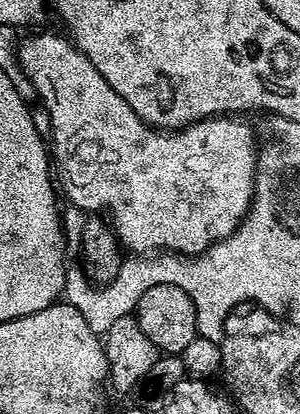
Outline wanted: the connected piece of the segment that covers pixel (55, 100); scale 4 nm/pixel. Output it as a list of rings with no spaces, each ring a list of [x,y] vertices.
[[[61,33],[58,35],[29,35],[25,40],[21,39],[17,44],[17,62],[21,64],[23,73],[27,73],[31,85],[35,85],[40,106],[45,107],[49,114],[51,159],[55,164],[55,175],[59,180],[60,190],[61,187],[65,190],[66,197],[79,210],[89,211],[85,213],[100,213],[107,217],[113,232],[117,234],[117,242],[126,252],[176,253],[186,257],[202,255],[213,243],[229,236],[240,225],[242,217],[249,212],[249,204],[255,198],[253,184],[257,173],[259,143],[253,140],[252,129],[247,124],[237,120],[240,118],[210,117],[200,119],[199,122],[191,123],[188,127],[176,131],[163,131],[151,127],[140,119],[135,113],[135,109],[131,109],[131,105],[127,105],[127,101],[123,101],[123,97],[119,97],[119,93],[115,93],[115,89],[111,89],[111,85],[107,85],[107,81],[103,81],[103,73],[99,73],[99,69],[95,69],[95,65],[91,65],[89,58],[78,47],[74,47],[72,42]]]

